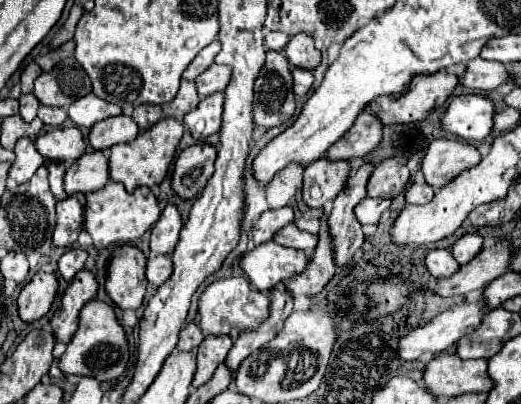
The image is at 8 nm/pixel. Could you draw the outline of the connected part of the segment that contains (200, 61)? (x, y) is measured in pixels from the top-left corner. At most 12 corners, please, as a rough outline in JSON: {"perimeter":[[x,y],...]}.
{"perimeter":[[219,40],[195,56],[183,72],[185,80],[193,80],[213,64]]}

